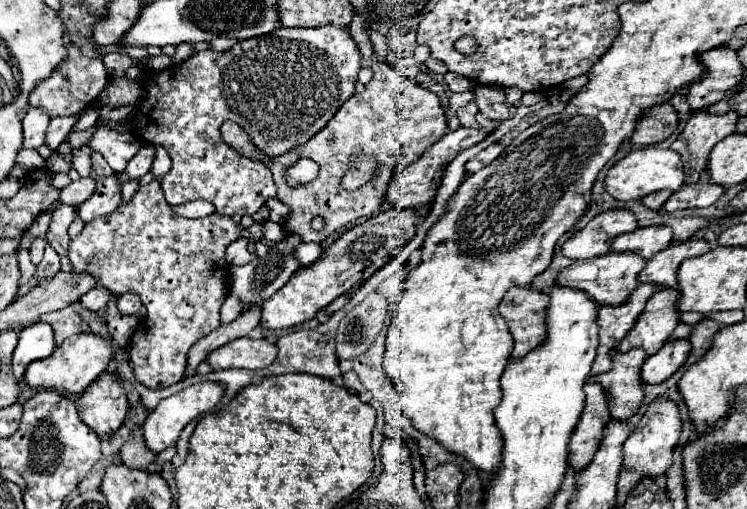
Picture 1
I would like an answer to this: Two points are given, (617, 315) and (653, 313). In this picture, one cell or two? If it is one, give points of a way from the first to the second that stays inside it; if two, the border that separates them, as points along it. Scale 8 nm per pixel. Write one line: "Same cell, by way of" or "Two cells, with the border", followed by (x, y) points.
Two cells, with the border (617, 349), (622, 338), (626, 337), (626, 334), (629, 333), (637, 322), (638, 316), (644, 311), (650, 296), (658, 288)

